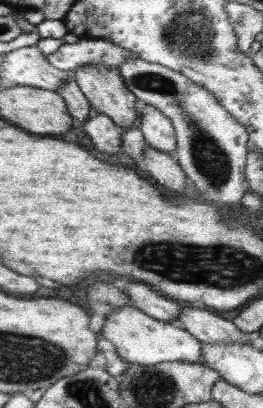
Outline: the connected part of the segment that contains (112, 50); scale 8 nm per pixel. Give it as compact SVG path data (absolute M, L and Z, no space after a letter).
M79 38L72 43L62 43L46 59L60 70L76 72L80 65L108 65L121 68L128 57L138 57L138 54L133 54L108 40Z

